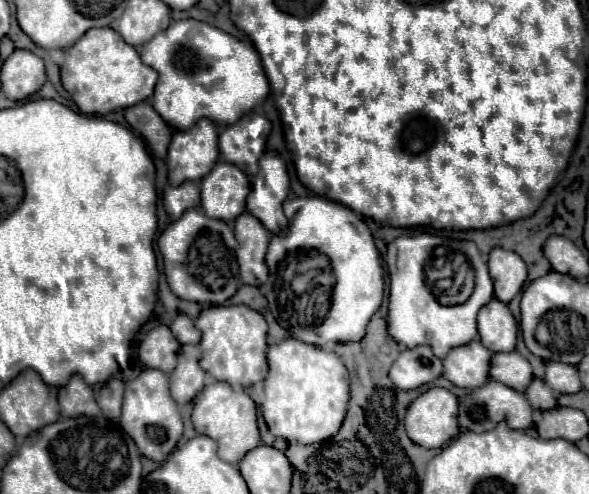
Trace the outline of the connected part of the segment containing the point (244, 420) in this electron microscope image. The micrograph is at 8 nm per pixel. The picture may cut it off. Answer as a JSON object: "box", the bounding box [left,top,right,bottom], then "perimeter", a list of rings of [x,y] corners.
{"box":[192,382,260,464],"perimeter":[[[212,382],[204,386],[204,390],[194,400],[192,422],[196,432],[206,434],[218,442],[218,456],[230,464],[238,464],[246,452],[260,444],[254,400],[244,390],[236,392],[228,382]]]}

